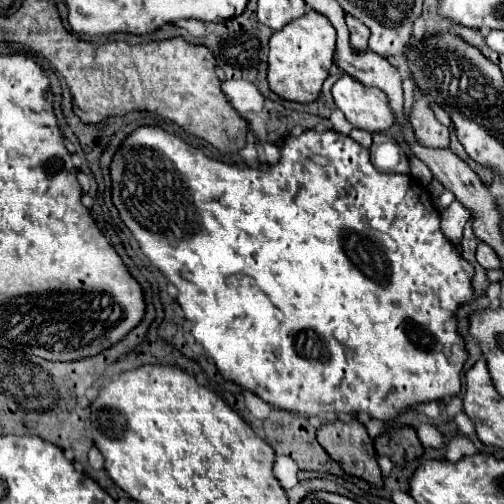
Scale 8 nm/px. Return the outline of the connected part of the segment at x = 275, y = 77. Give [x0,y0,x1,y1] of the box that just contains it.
[268,10,336,102]

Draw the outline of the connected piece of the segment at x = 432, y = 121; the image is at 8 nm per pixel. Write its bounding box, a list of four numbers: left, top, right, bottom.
[410,96,450,148]

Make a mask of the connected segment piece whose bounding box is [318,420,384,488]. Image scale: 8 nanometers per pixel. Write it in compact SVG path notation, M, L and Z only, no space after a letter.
M352 420L348 424L344 422L324 424L318 430L318 442L330 454L330 458L340 462L346 474L362 478L376 488L384 486L376 462L374 442L358 420Z

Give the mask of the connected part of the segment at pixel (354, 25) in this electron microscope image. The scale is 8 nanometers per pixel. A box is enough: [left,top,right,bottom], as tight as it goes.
[346,16,370,52]

